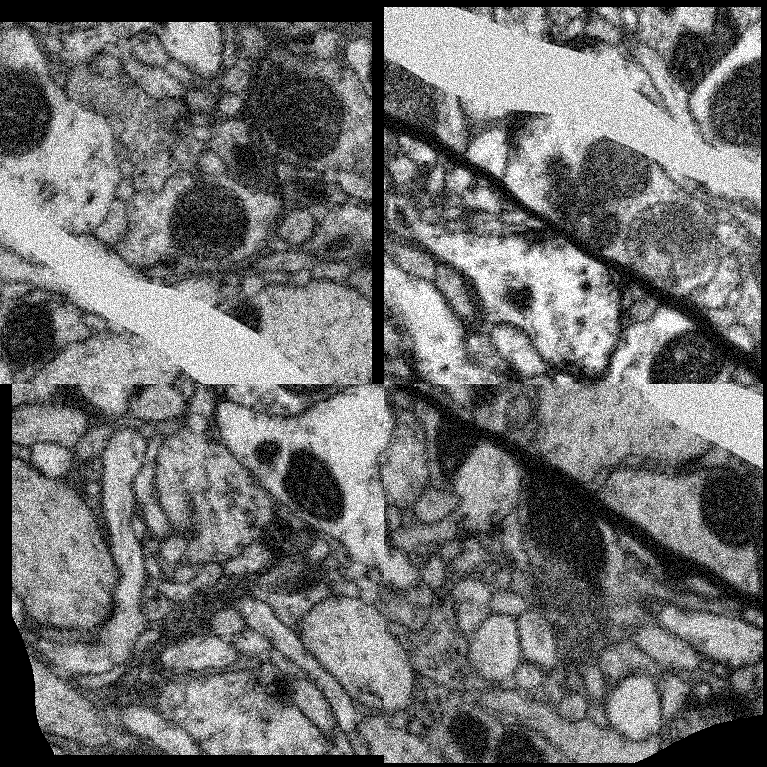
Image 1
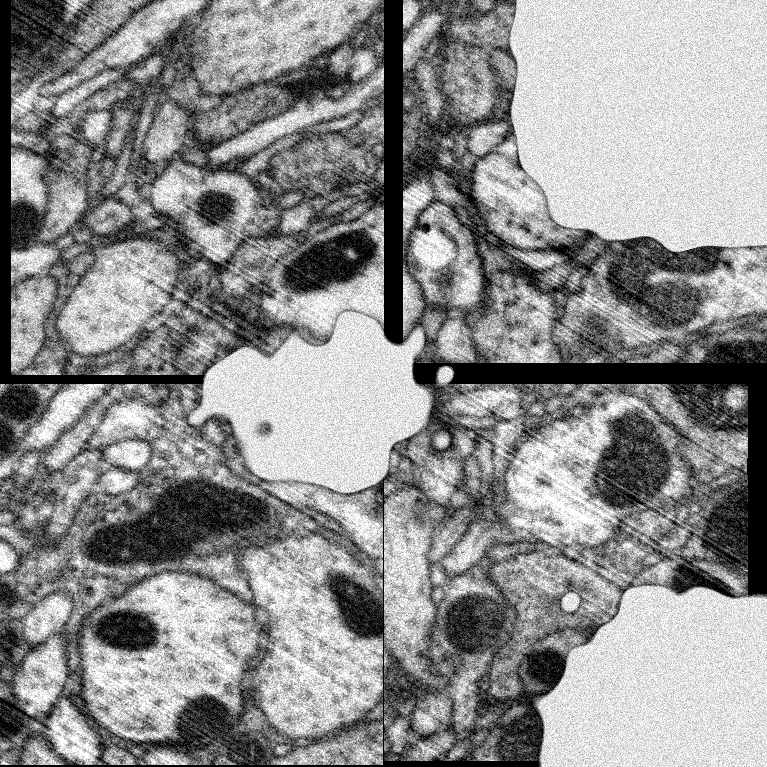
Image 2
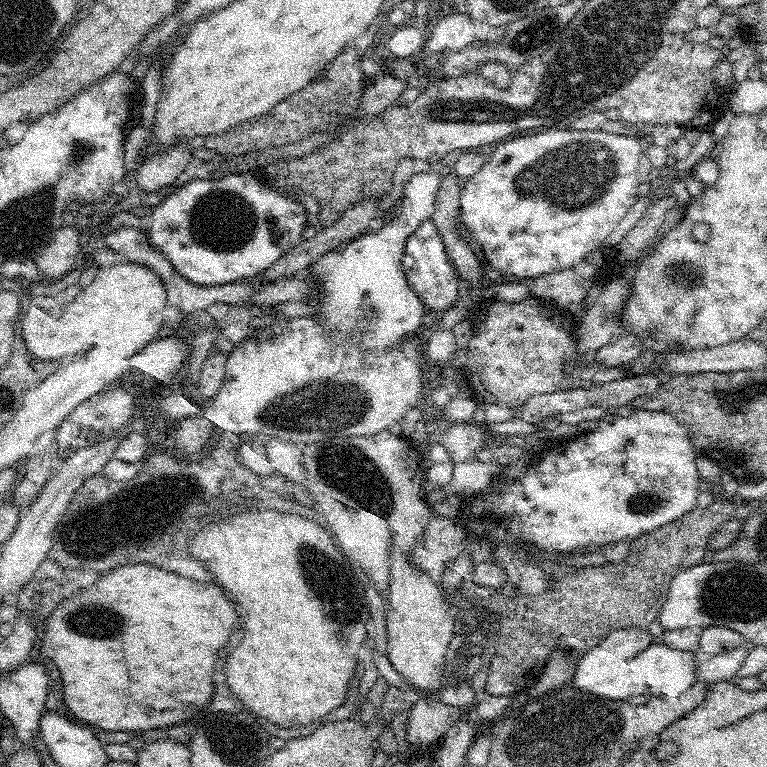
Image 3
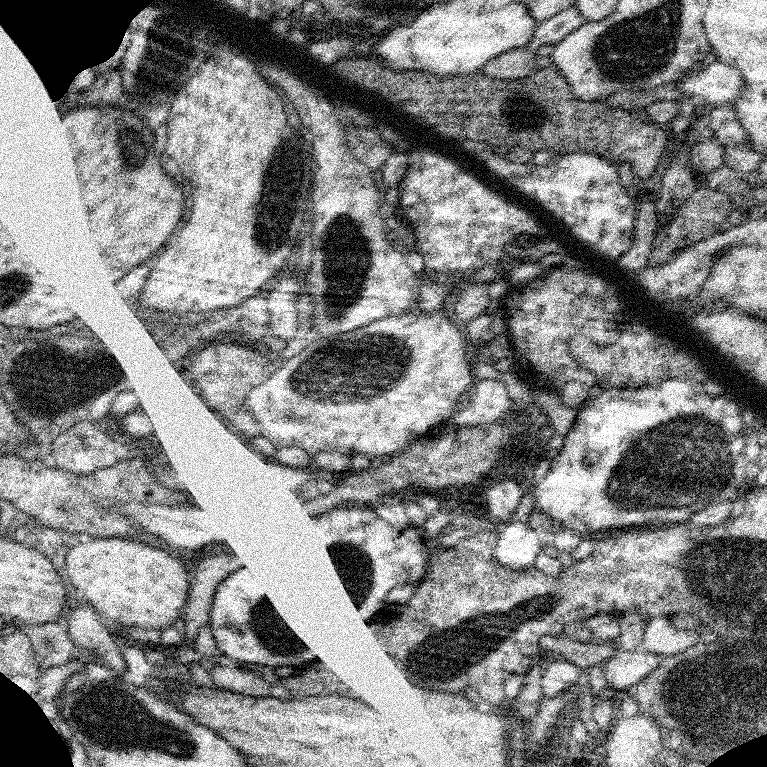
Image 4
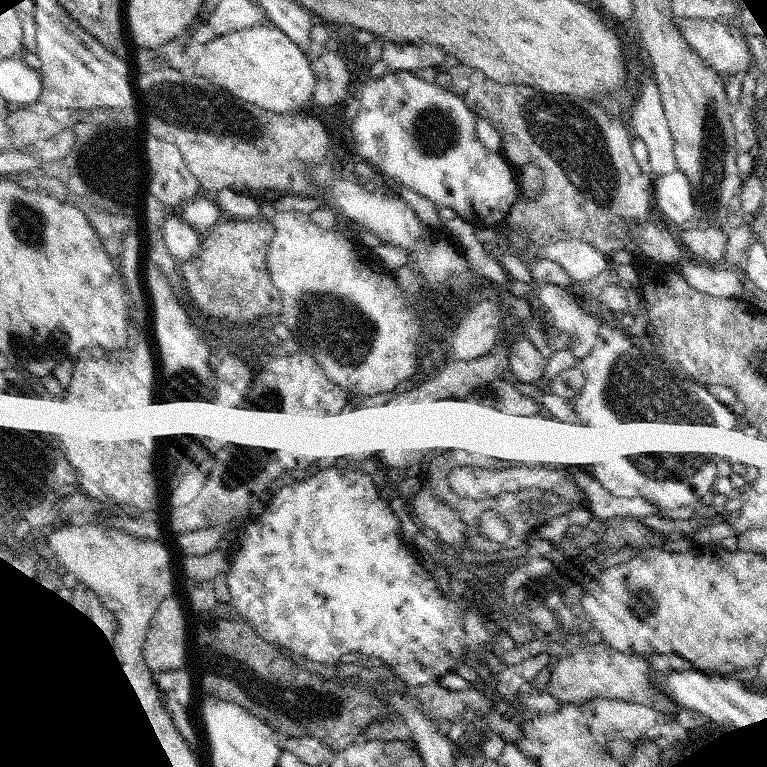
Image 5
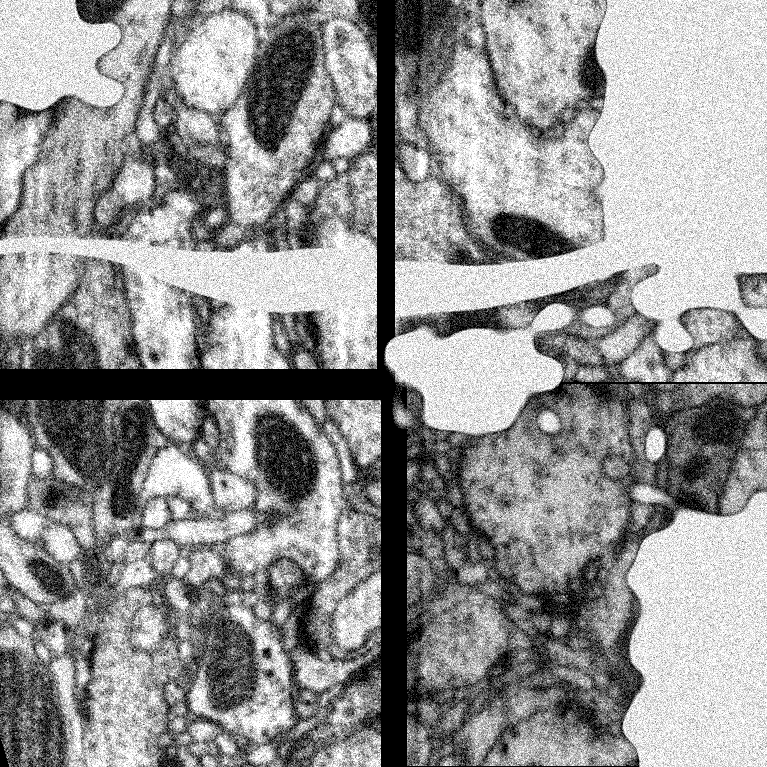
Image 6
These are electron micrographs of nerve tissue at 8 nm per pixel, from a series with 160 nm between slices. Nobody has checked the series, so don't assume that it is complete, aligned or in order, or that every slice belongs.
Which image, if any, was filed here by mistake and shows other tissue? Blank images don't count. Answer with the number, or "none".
none

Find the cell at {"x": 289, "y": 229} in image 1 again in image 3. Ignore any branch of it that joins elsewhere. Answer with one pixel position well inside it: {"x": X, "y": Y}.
{"x": 429, "y": 718}

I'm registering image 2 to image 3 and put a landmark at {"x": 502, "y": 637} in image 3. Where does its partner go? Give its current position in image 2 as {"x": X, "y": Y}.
{"x": 496, "y": 640}

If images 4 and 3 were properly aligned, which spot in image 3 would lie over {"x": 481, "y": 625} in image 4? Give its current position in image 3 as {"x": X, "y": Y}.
{"x": 355, "y": 122}

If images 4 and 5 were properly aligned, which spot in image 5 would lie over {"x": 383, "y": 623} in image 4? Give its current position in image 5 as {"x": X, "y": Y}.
{"x": 495, "y": 127}

